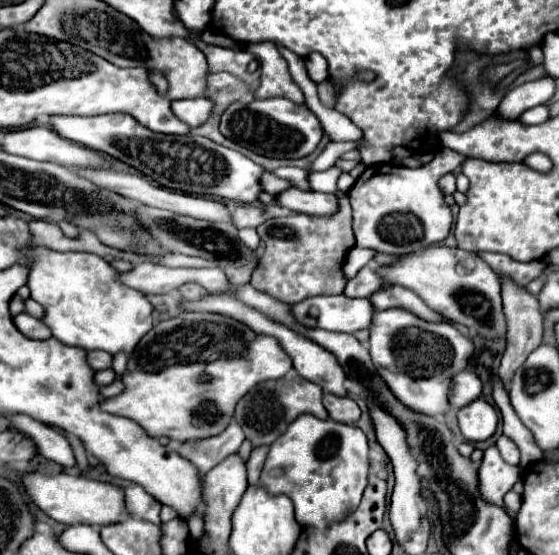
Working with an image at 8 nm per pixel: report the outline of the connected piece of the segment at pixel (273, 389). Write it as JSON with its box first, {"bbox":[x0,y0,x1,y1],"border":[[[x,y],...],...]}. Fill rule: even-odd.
{"bbox":[234,377,328,447],"border":[[[294,377],[290,381],[276,379],[276,381],[264,381],[250,389],[236,405],[234,421],[242,427],[246,439],[252,443],[252,447],[258,445],[270,445],[274,443],[286,427],[302,413],[310,413],[318,419],[328,419],[328,413],[322,405],[322,389],[320,385],[306,381],[302,377]]]}

